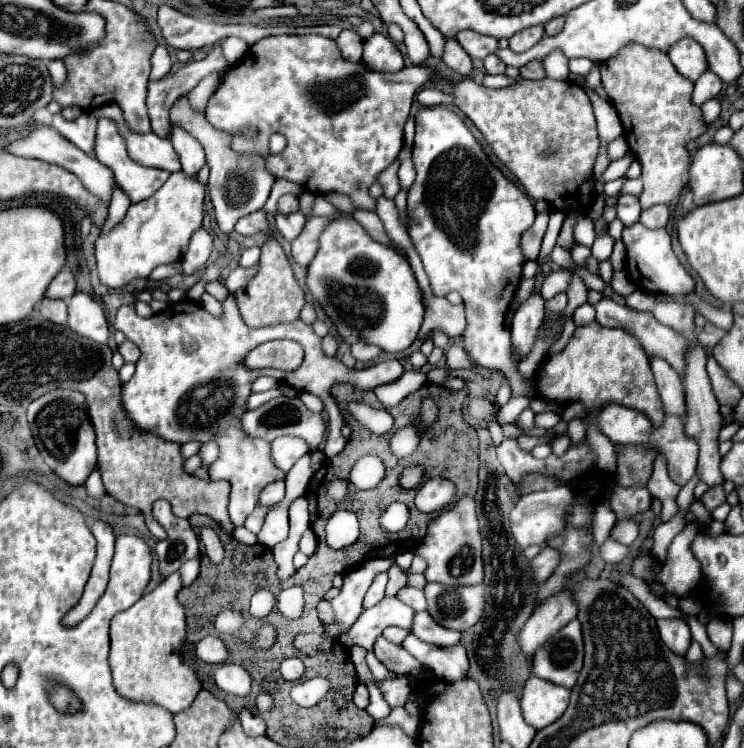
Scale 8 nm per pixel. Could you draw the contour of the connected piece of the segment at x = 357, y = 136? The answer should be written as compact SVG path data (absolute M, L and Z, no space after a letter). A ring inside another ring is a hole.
M279 35L279 37L267 37L259 43L255 43L253 47L247 49L247 53L235 63L235 67L229 71L229 75L225 77L223 85L213 93L213 97L209 99L209 105L207 105L207 119L211 121L211 125L215 125L217 129L221 131L227 131L233 135L233 149L239 149L241 153L263 153L267 157L267 169L271 169L271 173L275 177L283 177L283 179L289 179L293 183L299 183L303 185L307 191L311 193L331 193L331 191L337 191L337 193L345 193L353 199L353 203L361 209L367 209L367 211L375 211L375 199L369 197L367 189L371 183L375 183L375 177L379 171L385 169L385 165L391 165L391 161L399 155L401 147L403 147L403 127L405 127L405 121L409 117L409 101L413 101L415 93L425 87L425 83L447 83L447 77L441 73L441 71L435 71L431 67L405 67L401 69L399 73L375 73L371 69L367 69L365 65L361 63L349 63L349 61L343 61L335 41L327 39L327 37L319 37L319 35ZM243 129L255 129L257 135L255 139L245 139L243 137ZM273 133L281 133L285 139L287 139L287 147L277 153L277 155L269 155L269 137Z

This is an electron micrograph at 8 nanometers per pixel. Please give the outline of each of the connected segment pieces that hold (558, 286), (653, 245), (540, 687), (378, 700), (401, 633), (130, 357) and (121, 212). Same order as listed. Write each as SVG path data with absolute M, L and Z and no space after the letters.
M563 269L557 271L557 273L549 273L549 275L545 277L543 285L541 285L541 297L543 297L545 301L553 299L557 293L561 293L561 291L567 289L567 281L569 281L569 279L571 279L571 277L567 277L567 273L565 273Z
M641 223L623 229L623 243L627 249L627 273L631 281L649 293L691 293L695 287L695 279L687 273L687 269L679 263L677 255L671 247L671 235L665 227L649 229Z
M531 675L523 687L521 695L521 711L529 725L535 729L543 729L557 721L569 705L569 689L561 685L551 685L551 681L543 681Z
M377 683L367 685L367 689L369 689L369 695L371 695L371 703L369 703L369 707L367 707L367 713L369 713L375 721L387 719L387 717L389 717L389 713L391 713L391 707L383 701L383 695L379 693Z
M387 627L387 629L383 631L383 637L385 637L387 641L393 641L395 645L401 645L407 635L409 635L409 633L407 633L405 629L399 629L399 627Z
M125 339L121 345L119 345L119 349L117 349L121 355L123 355L123 359L125 361L131 361L131 363L135 363L137 359L139 359L139 355L141 355L141 351L137 349L137 345L135 343L131 343L129 339Z
M115 187L113 199L111 199L111 205L109 205L109 215L107 215L107 221L105 221L103 229L101 229L101 233L107 233L107 229L111 229L113 225L117 225L125 217L129 205L131 205L129 197L119 187Z

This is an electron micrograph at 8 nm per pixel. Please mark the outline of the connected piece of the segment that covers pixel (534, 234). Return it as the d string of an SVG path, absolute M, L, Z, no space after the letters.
M539 213L533 227L527 229L521 237L521 251L523 251L525 261L535 261L537 259L545 229L547 229L547 213Z

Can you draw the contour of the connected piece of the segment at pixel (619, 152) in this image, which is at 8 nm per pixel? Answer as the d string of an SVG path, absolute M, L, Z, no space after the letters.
M617 137L617 139L613 139L613 141L607 145L607 153L609 153L609 159L611 159L611 161L621 159L627 151L629 151L629 147L627 147L625 137Z

